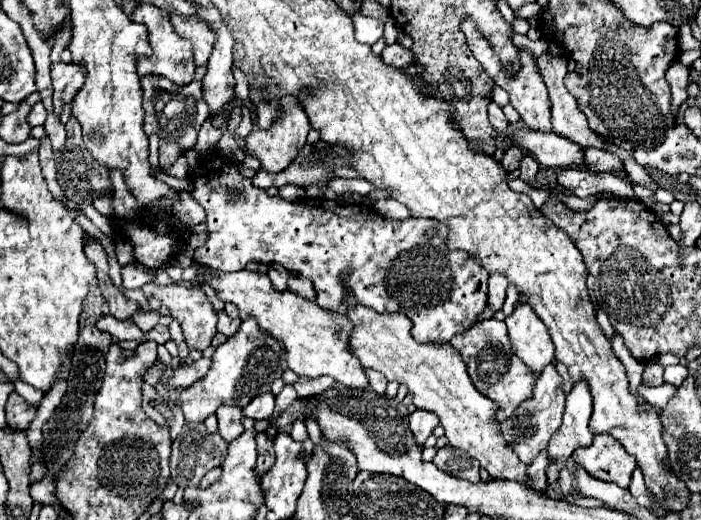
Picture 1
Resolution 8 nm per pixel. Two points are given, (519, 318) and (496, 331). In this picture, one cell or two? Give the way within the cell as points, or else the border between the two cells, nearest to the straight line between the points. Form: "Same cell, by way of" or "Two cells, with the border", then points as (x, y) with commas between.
Two cells, with the border (505, 321), (515, 354), (527, 366), (530, 366), (533, 372), (539, 375)

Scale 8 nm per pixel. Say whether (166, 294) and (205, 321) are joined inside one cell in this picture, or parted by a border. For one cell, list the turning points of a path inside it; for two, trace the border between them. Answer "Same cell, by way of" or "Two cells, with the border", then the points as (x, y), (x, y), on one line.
Same cell, by way of (204, 316)

